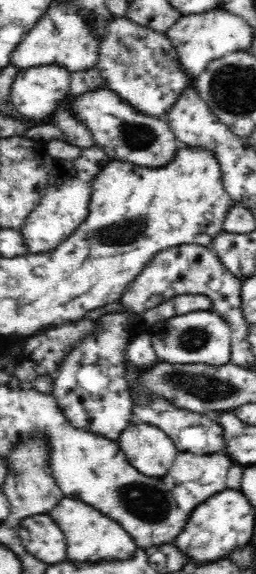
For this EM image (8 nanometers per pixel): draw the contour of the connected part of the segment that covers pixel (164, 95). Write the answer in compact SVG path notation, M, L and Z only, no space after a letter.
M114 18L105 28L100 28L101 44L97 68L103 77L103 87L115 91L134 109L146 115L164 117L174 105L178 95L192 84L190 77L180 67L178 54L165 33L152 31L132 22L130 18Z

